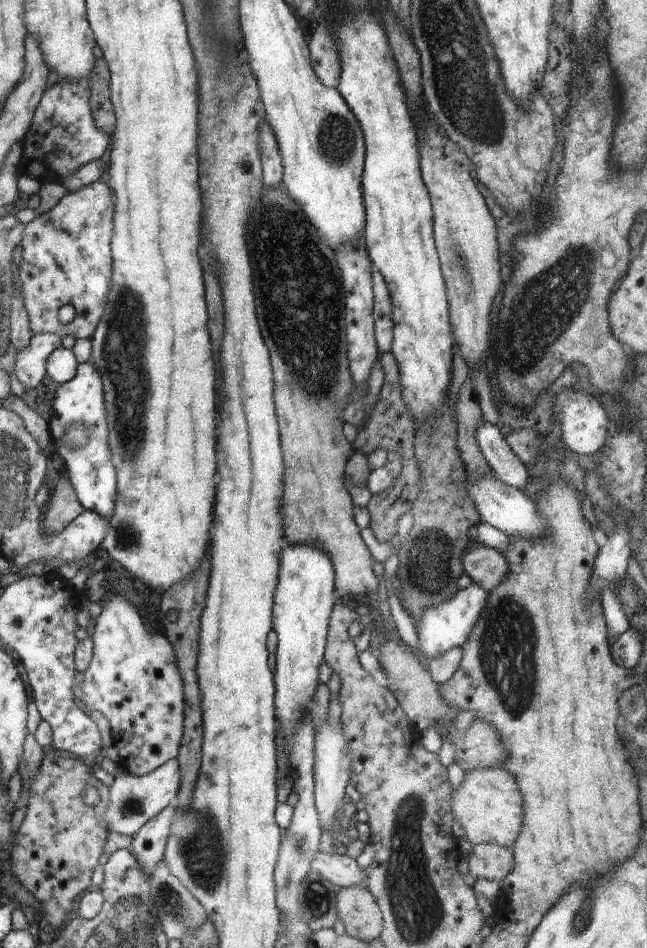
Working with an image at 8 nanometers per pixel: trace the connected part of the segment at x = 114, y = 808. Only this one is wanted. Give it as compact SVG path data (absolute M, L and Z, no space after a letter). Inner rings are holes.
M177 758L165 762L147 775L136 776L128 772L117 775L114 783L104 791L104 797L109 800L105 821L113 832L134 837L149 820L155 819L168 805L174 804L180 785L181 772Z

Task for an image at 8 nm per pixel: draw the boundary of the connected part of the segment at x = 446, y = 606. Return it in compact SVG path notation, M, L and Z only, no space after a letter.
M464 578L460 590L449 600L438 606L423 609L423 617L415 625L419 646L424 656L437 657L454 647L463 647L471 640L472 629L485 607L487 593L478 584Z

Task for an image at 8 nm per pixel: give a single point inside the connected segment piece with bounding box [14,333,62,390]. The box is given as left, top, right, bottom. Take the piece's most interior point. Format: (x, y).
(29, 368)

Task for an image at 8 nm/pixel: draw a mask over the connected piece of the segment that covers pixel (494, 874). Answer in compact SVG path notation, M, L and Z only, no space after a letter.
M490 843L474 845L467 859L468 874L474 879L501 882L514 868L512 849Z

